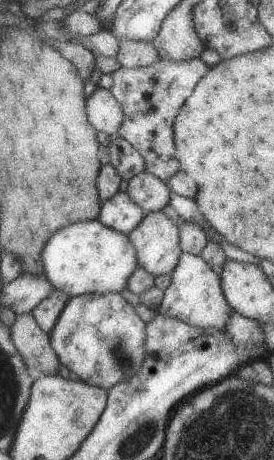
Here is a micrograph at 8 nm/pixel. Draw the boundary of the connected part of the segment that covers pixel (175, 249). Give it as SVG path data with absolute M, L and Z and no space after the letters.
M163 211L146 213L142 221L127 233L127 237L136 251L138 266L144 271L148 271L154 277L172 273L181 252L176 221L166 217Z

